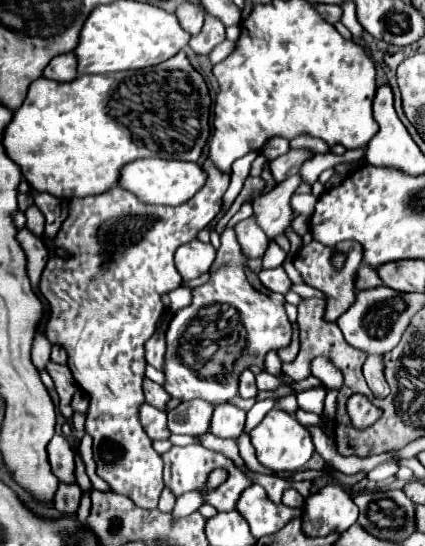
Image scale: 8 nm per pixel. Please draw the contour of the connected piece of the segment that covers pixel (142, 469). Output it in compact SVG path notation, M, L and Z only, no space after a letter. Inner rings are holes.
M211 160L203 164L209 180L193 200L181 206L153 206L141 202L133 192L113 188L105 196L83 196L69 200L69 214L63 220L59 232L53 238L43 236L49 252L43 276L41 294L47 298L51 316L45 324L45 336L51 344L61 344L67 350L67 366L79 390L89 398L85 432L93 436L93 450L97 462L97 474L111 486L113 492L127 496L135 506L153 510L157 508L159 494L163 490L163 468L159 454L151 448L151 440L139 424L137 408L143 404L141 382L145 376L145 342L153 336L155 324L163 314L163 294L183 284L173 264L173 254L181 244L197 238L197 232L205 228L221 210L223 194L229 186L229 174L219 172ZM55 248L67 248L69 258L63 260L55 254Z

